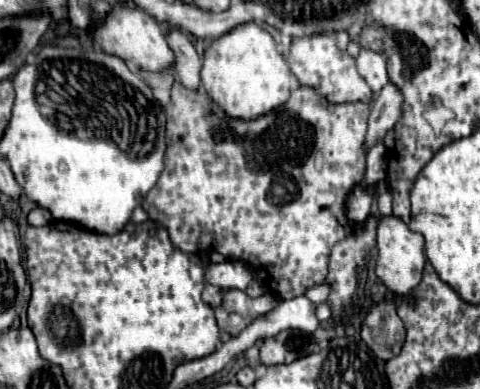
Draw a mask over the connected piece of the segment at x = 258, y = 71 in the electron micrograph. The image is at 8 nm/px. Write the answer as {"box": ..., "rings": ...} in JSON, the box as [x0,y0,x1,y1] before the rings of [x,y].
{"box":[201,21,291,119],"rings":[[[255,21],[237,25],[205,49],[201,81],[209,97],[229,117],[239,119],[261,117],[283,105],[291,93],[291,69],[277,51],[275,39]]]}

